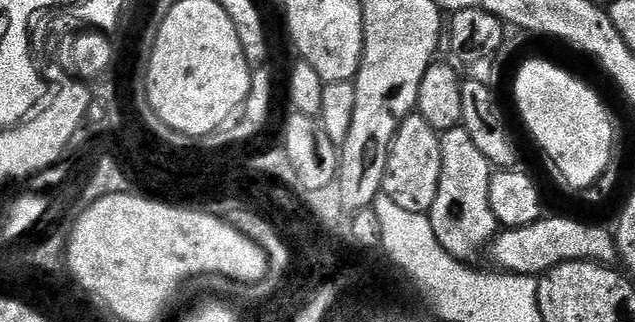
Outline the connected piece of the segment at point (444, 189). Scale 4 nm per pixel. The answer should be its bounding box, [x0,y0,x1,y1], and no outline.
[427,127,499,265]

